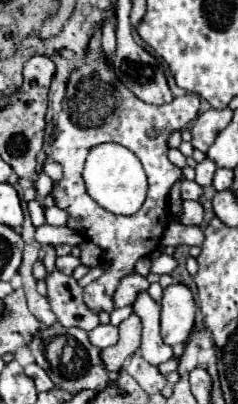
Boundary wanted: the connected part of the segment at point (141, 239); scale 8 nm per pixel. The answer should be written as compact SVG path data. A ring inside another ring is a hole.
M102 48L88 50L84 64L76 68L68 78L66 102L56 118L56 138L48 154L54 162L62 166L62 180L54 184L52 196L54 196L54 204L68 212L68 228L94 242L104 254L104 264L110 266L98 280L94 280L84 288L84 302L96 314L102 310L106 312L114 310L112 296L118 288L118 282L126 274L134 272L134 266L140 258L150 256L158 248L162 240L162 232L170 224L170 218L166 218L170 214L168 194L172 184L178 178L182 178L182 170L168 160L166 140L170 132L182 130L192 120L196 120L198 108L200 108L200 100L196 94L178 96L162 106L142 102L140 98L136 98L134 92L126 90L126 86L118 82L118 76L114 74L112 64L106 60ZM150 128L158 132L156 138L148 136ZM104 142L116 142L128 150L134 150L134 154L144 166L144 172L148 176L148 196L142 208L134 216L106 216L106 210L100 208L86 194L82 180L82 168L86 156L94 146Z

